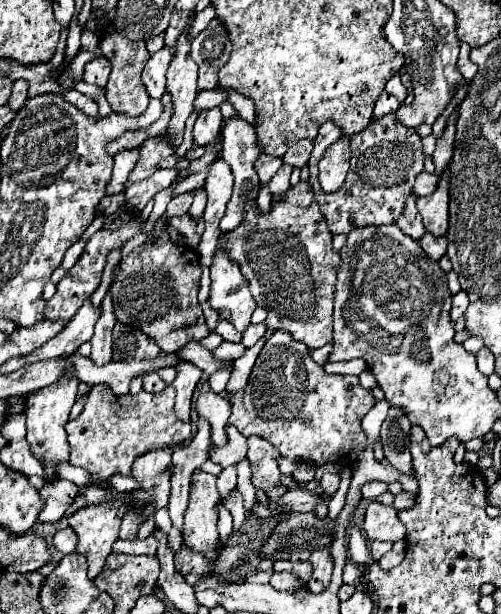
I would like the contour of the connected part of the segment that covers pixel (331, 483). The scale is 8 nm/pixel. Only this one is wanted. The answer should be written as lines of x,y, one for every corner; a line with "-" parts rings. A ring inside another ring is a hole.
325,473
323,475
323,479
321,479
321,487
323,487
323,491
327,493
327,495
335,495
335,491
337,491
337,487
339,487
339,475
337,473

